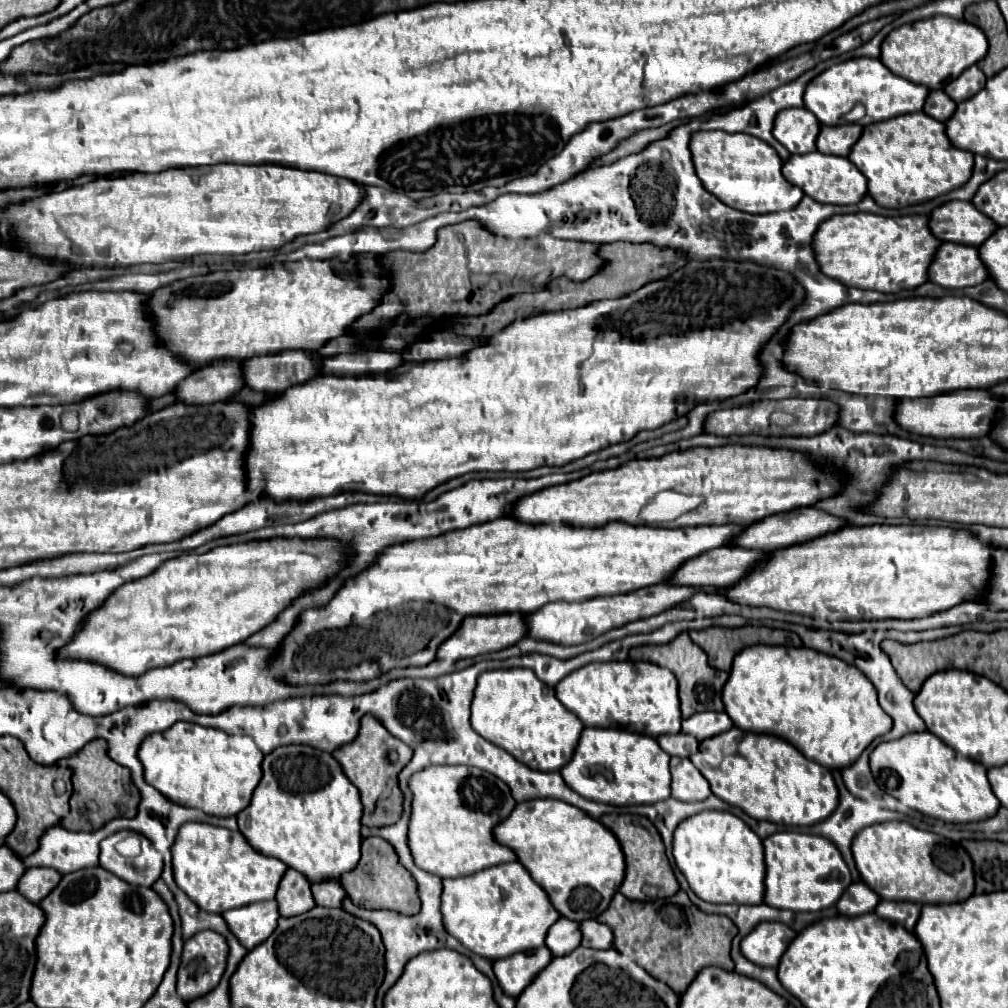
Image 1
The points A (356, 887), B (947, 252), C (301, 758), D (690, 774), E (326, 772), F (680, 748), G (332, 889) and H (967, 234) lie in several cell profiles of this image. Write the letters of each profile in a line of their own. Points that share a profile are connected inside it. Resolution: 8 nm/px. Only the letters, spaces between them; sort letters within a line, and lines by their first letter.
A
B
C E
D
F
G
H

